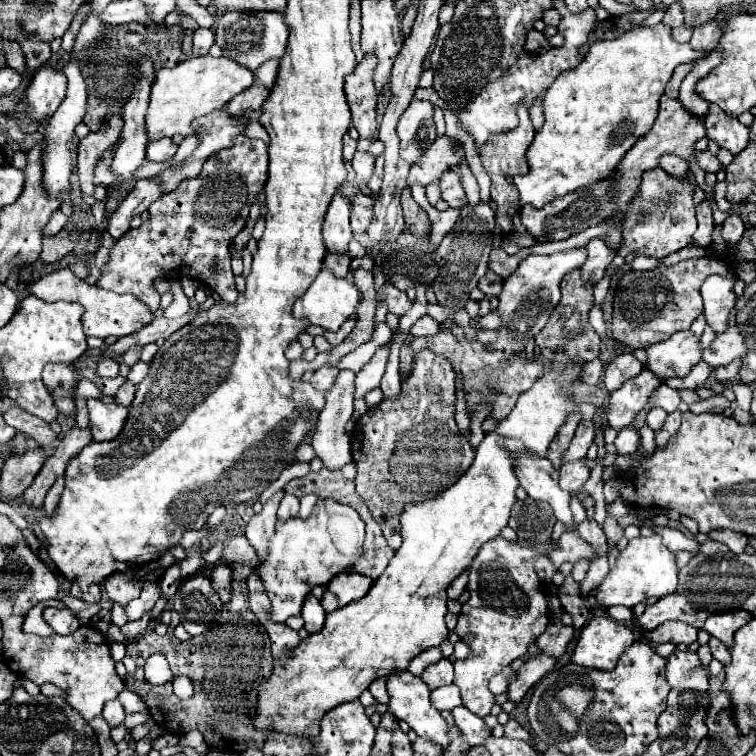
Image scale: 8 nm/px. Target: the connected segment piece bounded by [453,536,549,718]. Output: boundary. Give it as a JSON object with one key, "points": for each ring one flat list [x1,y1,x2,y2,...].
{"points":[[501,536,489,540,487,544,481,546,481,550,477,552,477,556,473,558,471,566,469,566,469,600,463,604,463,610,459,614,459,622,455,632,461,636,461,640,465,640,471,648,471,656,465,660,455,660,455,684,461,690,461,698,463,698,463,706,469,708,473,714,477,716,489,716,493,704,495,704,495,696,489,692,487,684,489,680,501,672,501,668,509,666,515,658,523,656,527,652,529,642,533,642,547,626,549,622,549,608,547,608,547,596,541,590,541,580,537,578,537,572,533,568,533,560,535,556,541,554,541,550,537,546,525,544,525,542,509,542]]}

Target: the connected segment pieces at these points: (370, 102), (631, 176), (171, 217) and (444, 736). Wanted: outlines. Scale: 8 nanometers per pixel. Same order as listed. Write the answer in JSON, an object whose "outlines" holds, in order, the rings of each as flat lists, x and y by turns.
{"outlines":[[[365,54,355,70,345,78,345,96,351,108,351,124,357,128,361,138,375,138,377,134,377,100,373,72,377,68,377,58]],[[661,96,659,116,657,116,657,120,655,120,651,132,647,132,647,136,639,138,639,140,635,142,635,148,631,148,631,152,627,152,627,156,623,156,623,160,621,160,621,164,619,164,619,176,617,176,617,180,623,180,623,184,619,184,619,194,621,194,621,196,619,196,619,200,615,200,615,202,617,202,617,212,623,212,623,210,625,210,627,202,633,198,633,194,637,192,637,188,639,188,639,184,641,184,643,172,655,168,655,166,659,164,659,158,661,158,663,154,675,154,675,156,681,156,681,158,689,160,691,172,693,172,695,180,697,180,699,184,705,182,705,172,699,170,699,166,697,166,695,160,693,160,693,152,695,152,695,150,693,150,693,144,695,144,697,140,701,140,701,138,707,136,703,122,705,122,705,116,695,116,695,114,691,116,691,112,685,110,685,108,679,104,677,98]],[[239,136,239,140,235,140,235,148,215,154,213,168,203,168,203,172,197,178,183,180,179,188,163,194,149,206,149,220,143,220,143,224,137,230,125,232,111,248,111,258,105,264,101,280,97,284,113,292,131,292,139,296,145,304,149,304,151,310,157,310,157,290,153,288,153,280,159,276,167,280,179,280,187,276,207,284,217,296,221,296,221,300,235,302,239,292,235,288,235,276,231,270,231,238,235,238,235,234,239,234,245,228,249,206,255,200,257,192,263,190,265,180,267,144,263,140]],[[407,670,393,672,387,680,387,692,389,692,389,710,393,712,393,716,397,720,407,722,409,728,417,732,417,736,435,740,443,750,447,750,447,746,449,746,449,726,441,718,441,714,431,706,431,702,429,702,431,690,427,688,427,684,419,676,409,674]]]}

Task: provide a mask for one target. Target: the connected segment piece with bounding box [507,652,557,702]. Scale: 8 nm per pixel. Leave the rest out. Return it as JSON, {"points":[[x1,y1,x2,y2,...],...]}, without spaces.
{"points":[[541,652,533,658,529,658,527,664,517,672,517,678,509,684,509,690,507,690,509,700,519,702,535,682,539,682,547,672,553,670,555,662,557,662,557,658,547,652]]}

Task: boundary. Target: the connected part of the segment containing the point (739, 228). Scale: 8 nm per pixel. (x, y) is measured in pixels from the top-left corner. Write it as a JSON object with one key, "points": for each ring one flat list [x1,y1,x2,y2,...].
{"points":[[731,212,731,214,727,216,727,220,723,222,723,238,725,238,725,242,727,242,727,244,737,244,737,242,741,240,743,232,745,232,743,220,739,218,739,214]]}

